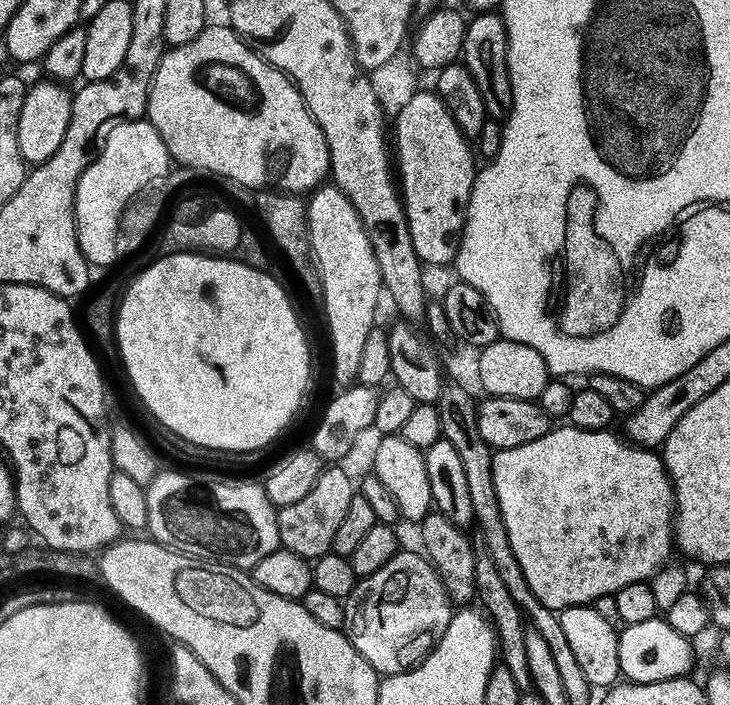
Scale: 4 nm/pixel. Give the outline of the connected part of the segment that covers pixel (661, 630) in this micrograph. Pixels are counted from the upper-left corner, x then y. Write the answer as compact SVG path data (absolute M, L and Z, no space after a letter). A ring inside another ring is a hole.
M659 615L650 618L650 622L634 622L625 624L619 629L618 638L618 666L621 677L629 684L649 684L663 680L678 680L689 675L692 668L692 644L689 637L683 636L674 626L668 624L667 619Z

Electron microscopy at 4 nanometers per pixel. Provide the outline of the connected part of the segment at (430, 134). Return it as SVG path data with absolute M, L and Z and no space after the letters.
M435 90L416 91L394 117L394 164L398 169L398 186L402 191L414 250L425 265L451 265L460 248L470 194L478 171L473 145L472 148L468 145L471 144L469 137L465 136L446 102Z

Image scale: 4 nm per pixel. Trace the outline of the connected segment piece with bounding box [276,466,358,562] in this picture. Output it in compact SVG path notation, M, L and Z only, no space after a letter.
M344 466L325 467L318 482L310 486L310 491L303 498L298 498L298 502L290 502L290 506L277 511L276 521L280 535L280 547L298 554L309 562L315 562L319 556L332 551L334 534L338 530L338 525L342 523L346 510L350 510L350 502L358 494L354 480L352 484L347 470L340 467Z

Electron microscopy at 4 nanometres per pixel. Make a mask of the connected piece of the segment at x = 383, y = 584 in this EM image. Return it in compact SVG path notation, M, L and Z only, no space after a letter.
M401 550L382 566L382 570L374 570L374 574L357 579L354 590L344 601L343 631L354 650L358 650L381 677L397 676L399 672L415 668L435 648L452 621L454 605L442 578L427 556L416 552Z

